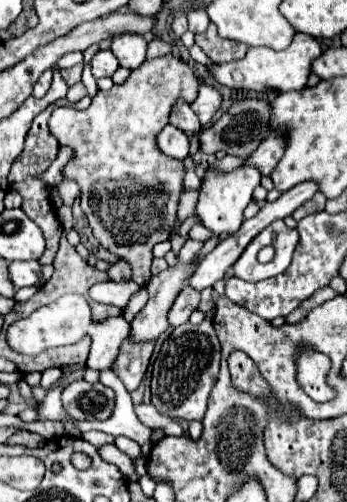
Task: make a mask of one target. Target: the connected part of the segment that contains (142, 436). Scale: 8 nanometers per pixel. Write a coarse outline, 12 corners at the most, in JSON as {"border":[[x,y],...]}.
{"border":[[112,370],[100,382],[115,392],[114,413],[106,421],[74,421],[88,429],[152,443],[152,431],[136,417],[130,393]]}

